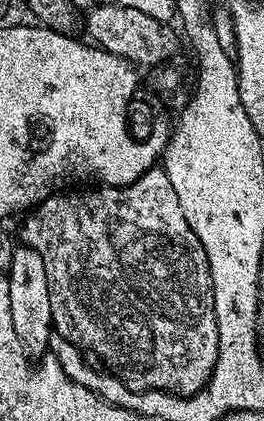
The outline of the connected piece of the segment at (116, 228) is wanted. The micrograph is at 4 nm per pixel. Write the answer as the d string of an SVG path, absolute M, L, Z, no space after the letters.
M153 167L147 169L138 180L129 185L85 189L88 189L85 193L61 191L52 194L23 218L25 219L24 226L20 229L19 240L29 245L34 251L38 251L38 255L42 255L42 263L46 263L46 275L50 283L52 323L55 332L65 337L70 343L80 346L81 350L89 354L92 352L97 357L95 360L126 387L143 393L148 389L161 389L163 393L177 393L179 397L193 397L205 388L209 379L212 378L212 372L218 359L220 340L212 306L212 276L208 270L206 251L196 238L196 232L192 230L192 226L186 223L187 216L182 215L182 203L178 203L178 195L174 195L174 187L170 179L164 174L163 168Z

